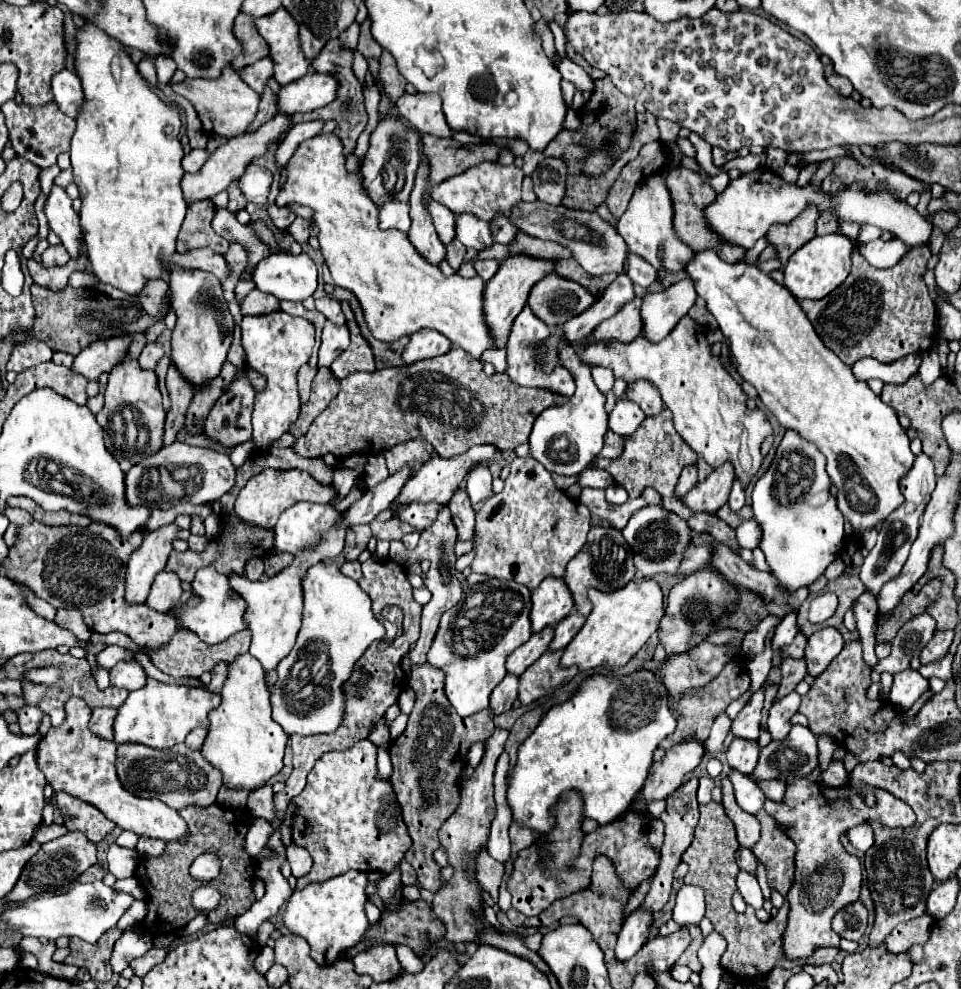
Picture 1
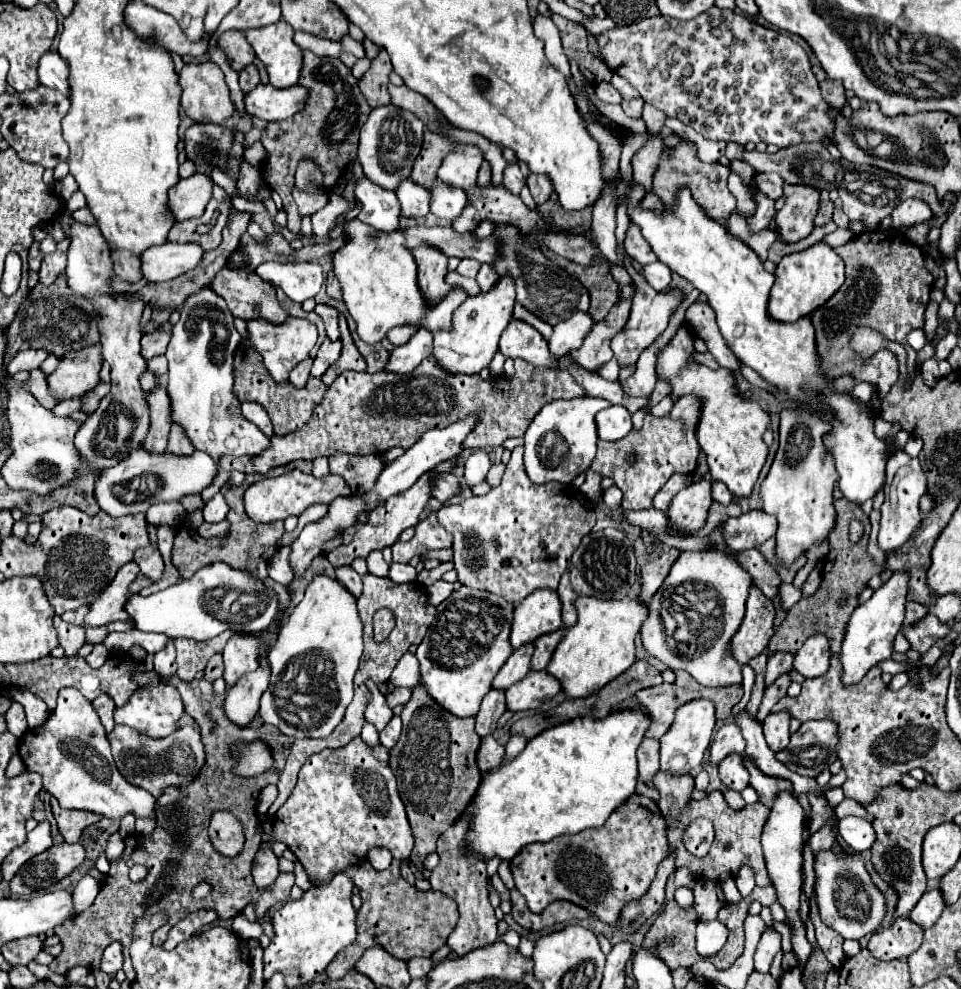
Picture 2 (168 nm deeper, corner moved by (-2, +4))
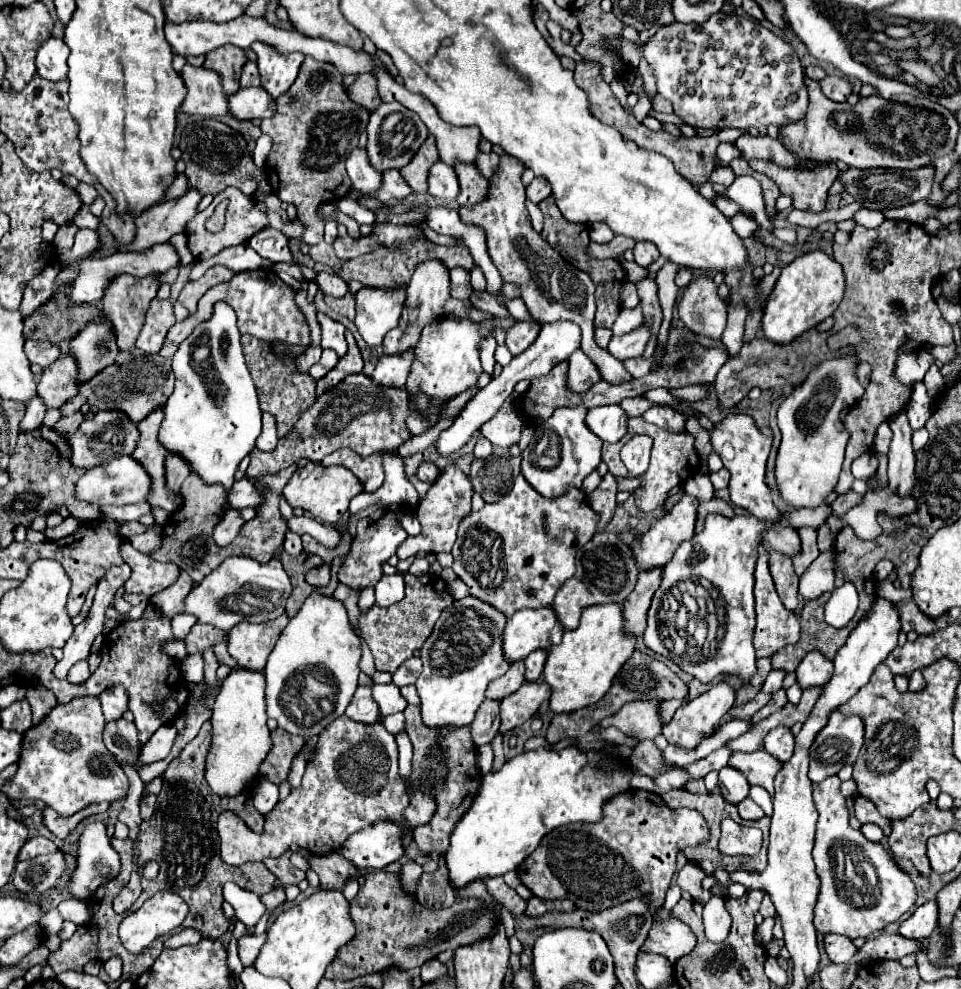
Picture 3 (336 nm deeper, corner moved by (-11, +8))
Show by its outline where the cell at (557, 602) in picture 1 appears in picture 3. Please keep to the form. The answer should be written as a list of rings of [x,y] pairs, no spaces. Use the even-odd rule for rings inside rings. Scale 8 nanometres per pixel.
[[[551,607],[539,611],[517,611],[503,629],[503,657],[509,663],[525,659],[535,649],[549,649],[563,637]]]

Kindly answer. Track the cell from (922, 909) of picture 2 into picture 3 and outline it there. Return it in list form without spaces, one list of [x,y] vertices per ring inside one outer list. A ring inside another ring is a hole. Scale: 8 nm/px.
[[[929,901],[925,905],[919,905],[915,913],[901,923],[897,933],[907,939],[927,939],[937,929],[937,907],[935,901]]]

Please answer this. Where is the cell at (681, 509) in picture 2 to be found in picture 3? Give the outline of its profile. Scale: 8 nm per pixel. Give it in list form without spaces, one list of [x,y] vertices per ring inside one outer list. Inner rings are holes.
[[[683,495],[683,499],[661,519],[657,519],[649,531],[641,535],[641,543],[633,547],[633,557],[639,569],[663,567],[679,543],[695,535],[695,517],[699,501]]]

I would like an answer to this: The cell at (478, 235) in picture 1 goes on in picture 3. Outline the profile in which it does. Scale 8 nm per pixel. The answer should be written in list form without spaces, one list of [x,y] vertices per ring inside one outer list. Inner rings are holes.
[[[441,159],[429,169],[429,193],[443,199],[455,199],[459,195],[459,183],[455,169]]]

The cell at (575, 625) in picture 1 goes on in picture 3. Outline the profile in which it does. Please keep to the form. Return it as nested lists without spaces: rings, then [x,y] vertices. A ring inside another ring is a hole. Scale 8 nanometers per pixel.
[[[533,651],[525,657],[525,681],[539,681],[543,673],[543,663],[547,659],[547,651]]]

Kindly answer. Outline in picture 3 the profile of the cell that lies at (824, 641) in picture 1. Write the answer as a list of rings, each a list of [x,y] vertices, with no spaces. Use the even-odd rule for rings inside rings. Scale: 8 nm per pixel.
[[[811,651],[811,655],[805,655],[805,659],[799,663],[795,671],[797,685],[801,689],[823,687],[831,679],[831,671],[833,671],[833,661],[823,659],[823,655],[815,655],[815,651]]]

